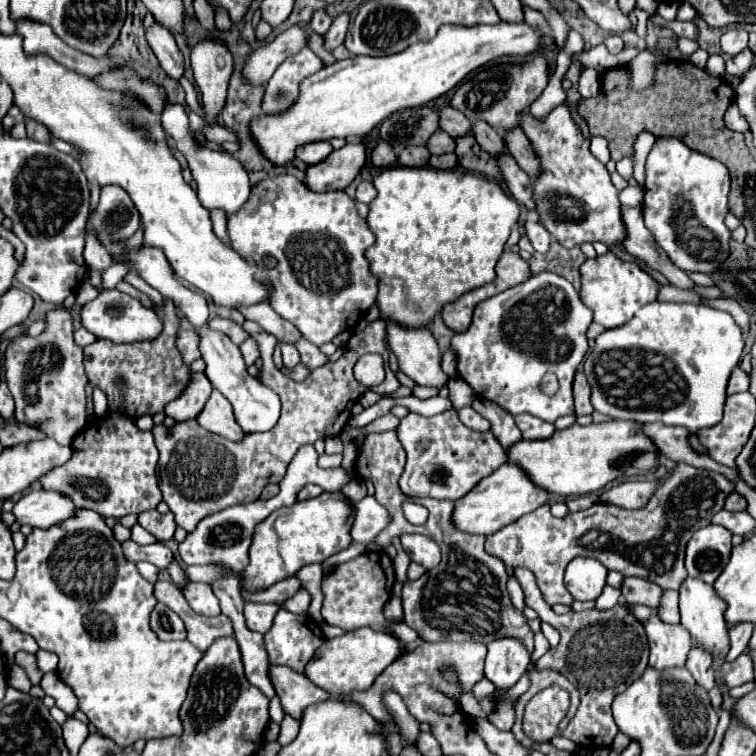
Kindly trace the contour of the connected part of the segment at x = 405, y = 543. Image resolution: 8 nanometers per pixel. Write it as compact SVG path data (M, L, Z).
M402 535L402 547L410 555L412 561L420 563L426 569L432 569L440 563L440 549L438 545L424 535Z

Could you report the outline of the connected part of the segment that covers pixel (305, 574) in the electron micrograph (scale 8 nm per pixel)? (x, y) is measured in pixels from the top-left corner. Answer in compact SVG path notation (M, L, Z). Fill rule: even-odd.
M314 563L314 565L308 565L308 567L302 567L300 573L296 573L296 577L302 581L302 587L310 593L312 601L310 601L310 609L308 609L308 615L318 623L322 625L322 615L320 615L320 607L322 607L322 589L320 589L320 583L322 583L322 563Z

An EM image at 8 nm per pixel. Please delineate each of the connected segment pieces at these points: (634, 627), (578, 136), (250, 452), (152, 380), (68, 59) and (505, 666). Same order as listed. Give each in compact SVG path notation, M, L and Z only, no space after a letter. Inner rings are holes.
M514 569L514 577L524 591L526 605L534 609L542 621L554 625L560 633L558 647L550 649L544 657L540 657L536 661L536 669L554 669L560 675L568 677L568 681L574 683L580 691L578 713L562 731L562 735L580 747L610 747L618 733L610 711L612 699L618 693L626 691L630 683L640 679L648 667L650 647L646 641L644 625L632 615L630 607L626 607L624 603L618 603L606 611L590 609L582 613L556 615L552 607L544 601L534 581L534 575L528 569Z
M568 101L554 107L544 119L530 115L530 111L522 111L520 127L540 157L540 173L534 179L534 211L548 233L566 249L594 241L624 249L626 227L618 189L612 185L606 165L590 153L590 141L572 119Z
M376 319L366 329L354 333L344 347L344 355L338 361L314 369L300 383L286 377L272 363L272 345L276 339L274 335L266 333L254 321L244 321L242 327L258 343L260 357L264 361L258 379L262 383L268 383L268 387L280 395L282 415L274 425L274 429L266 433L246 433L244 439L240 441L228 441L220 435L212 435L210 431L202 429L196 419L188 419L172 427L166 427L164 423L154 425L152 435L160 451L160 463L158 463L160 491L170 511L174 513L176 523L186 531L192 531L200 519L212 513L224 511L232 505L246 505L256 501L262 489L268 485L268 479L270 483L282 481L286 473L286 465L302 445L312 445L320 437L338 435L344 429L346 421L350 419L352 405L366 391L366 387L358 383L354 377L354 365L364 353L378 353L386 363L386 381L372 387L376 393L392 393L400 387L400 381L396 379L396 375L388 365L386 331L382 319Z
M168 301L162 309L164 331L154 341L142 343L114 343L108 339L98 339L92 345L84 347L84 367L92 385L102 389L108 397L108 407L112 411L120 411L132 421L142 415L154 415L164 411L166 403L170 403L182 389L186 387L188 367L178 357L174 349L174 339L178 331L178 313L174 305Z
M18 19L16 21L16 33L24 39L24 51L28 55L46 53L66 69L72 69L76 73L82 73L86 77L94 77L98 73L104 73L106 69L120 65L120 61L114 61L110 57L94 59L86 53L80 53L66 45L48 25L42 25L32 19Z
M502 637L488 643L484 675L500 689L516 685L530 663L530 653L520 639Z

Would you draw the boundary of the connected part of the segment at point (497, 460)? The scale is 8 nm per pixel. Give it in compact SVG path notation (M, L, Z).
M450 409L434 417L408 413L398 429L398 439L406 451L406 467L400 477L400 489L408 497L432 497L456 501L464 497L480 479L506 463L506 451L492 431L474 431L462 425L458 411Z

